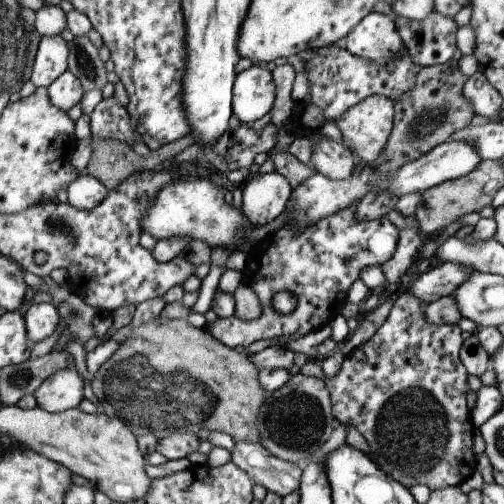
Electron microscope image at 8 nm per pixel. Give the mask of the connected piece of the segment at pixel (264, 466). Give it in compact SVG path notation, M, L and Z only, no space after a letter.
M235 442L229 454L230 462L247 474L252 485L260 484L265 492L273 492L283 498L298 490L302 471L295 463L268 454L261 444Z

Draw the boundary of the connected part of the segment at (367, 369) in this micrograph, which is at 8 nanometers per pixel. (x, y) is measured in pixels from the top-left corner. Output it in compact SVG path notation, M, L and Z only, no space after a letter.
M407 292L401 294L401 296L393 302L393 306L391 306L385 322L379 326L379 329L377 329L375 334L371 336L367 342L361 344L361 346L344 358L335 376L325 376L319 360L307 360L301 368L298 368L298 371L303 376L313 376L313 378L323 380L325 390L327 390L327 394L329 394L331 416L340 424L354 426L357 432L365 439L365 442L367 442L367 446L369 446L370 452L373 454L372 462L380 470L383 470L383 472L391 476L395 482L399 482L404 488L409 488L409 486L413 486L413 484L423 484L427 486L429 490L440 490L441 488L459 485L465 478L469 478L471 472L476 470L477 456L472 452L474 427L469 417L469 411L466 406L467 400L465 399L467 390L469 390L467 374L459 359L459 352L462 350L463 342L461 339L462 331L456 324L433 326L433 324L425 322L425 316L423 316L424 305L423 302L419 302L415 296L411 296L411 294L407 294Z

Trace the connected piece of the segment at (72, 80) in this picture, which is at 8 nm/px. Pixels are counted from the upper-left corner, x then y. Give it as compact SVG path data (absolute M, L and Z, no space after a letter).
M65 70L46 89L46 94L51 104L58 110L65 112L79 103L83 93L79 80L69 70Z

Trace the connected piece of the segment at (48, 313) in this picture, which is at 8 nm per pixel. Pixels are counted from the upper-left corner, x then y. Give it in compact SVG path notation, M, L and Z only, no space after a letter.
M32 304L23 316L27 340L33 344L45 340L49 334L53 334L59 320L60 317L51 304Z

